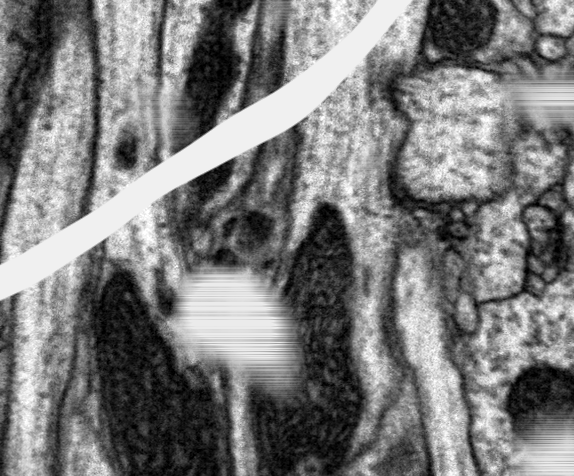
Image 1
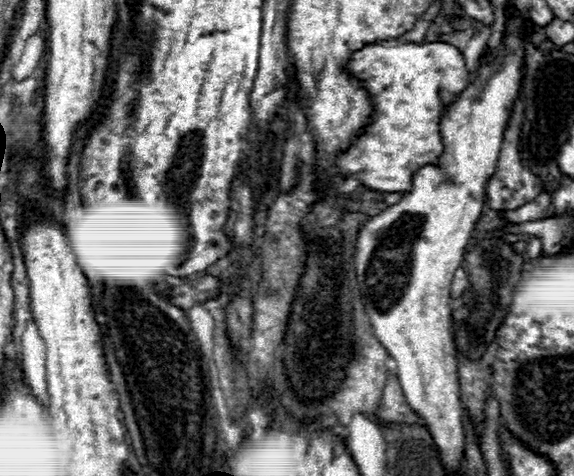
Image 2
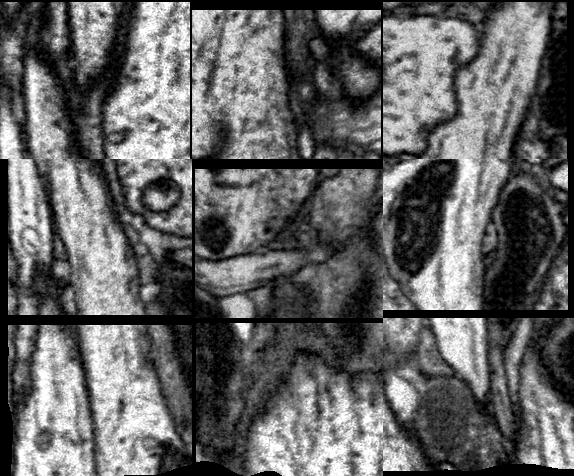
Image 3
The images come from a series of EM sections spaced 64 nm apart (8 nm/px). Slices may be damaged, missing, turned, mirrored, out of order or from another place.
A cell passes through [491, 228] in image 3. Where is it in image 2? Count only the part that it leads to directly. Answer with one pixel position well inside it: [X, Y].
[460, 282]

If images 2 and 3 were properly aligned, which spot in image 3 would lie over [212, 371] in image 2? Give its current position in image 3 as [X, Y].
[250, 349]

